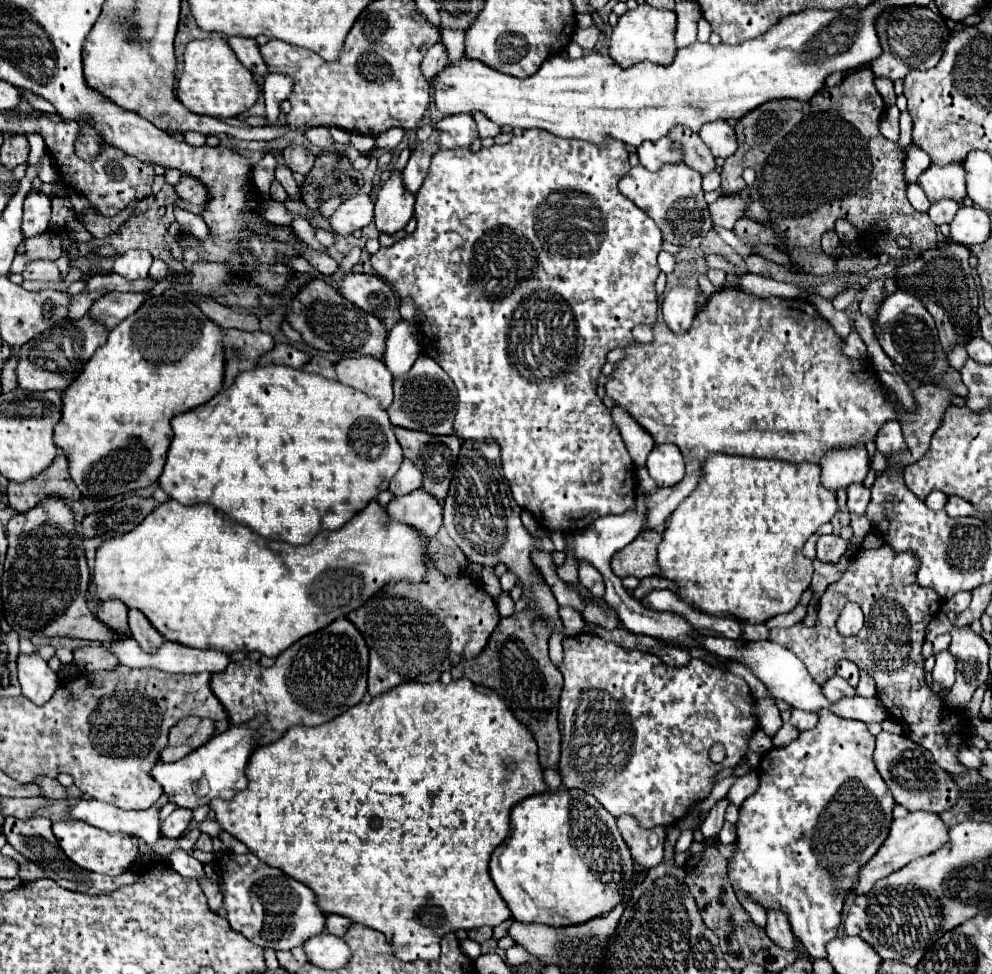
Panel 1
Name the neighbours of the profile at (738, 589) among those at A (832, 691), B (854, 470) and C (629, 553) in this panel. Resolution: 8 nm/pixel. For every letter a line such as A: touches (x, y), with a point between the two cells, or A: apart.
A: apart
B: touches (822, 483)
C: touches (657, 554)

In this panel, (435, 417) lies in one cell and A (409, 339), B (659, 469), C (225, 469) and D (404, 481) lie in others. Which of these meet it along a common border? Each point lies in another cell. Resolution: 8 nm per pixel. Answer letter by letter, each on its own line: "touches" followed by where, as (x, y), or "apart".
A: touches (410, 368)
B: apart
C: touches (389, 418)
D: apart

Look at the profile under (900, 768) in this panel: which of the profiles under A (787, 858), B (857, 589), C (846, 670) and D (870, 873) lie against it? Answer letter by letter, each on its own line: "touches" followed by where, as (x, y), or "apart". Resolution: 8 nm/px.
A: touches (880, 773)
B: touches (930, 754)
C: apart
D: touches (924, 810)

